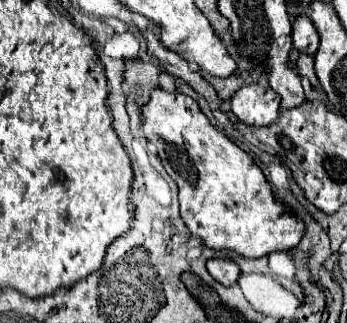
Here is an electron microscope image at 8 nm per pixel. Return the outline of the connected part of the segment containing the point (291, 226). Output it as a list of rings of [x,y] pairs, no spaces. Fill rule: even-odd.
[[[162,89],[152,91],[152,99],[148,105],[142,107],[144,117],[144,135],[148,141],[152,141],[158,147],[158,157],[162,159],[164,169],[168,175],[176,181],[180,189],[180,213],[188,227],[188,231],[204,241],[206,247],[212,249],[232,249],[244,257],[266,257],[274,251],[288,251],[294,249],[300,239],[304,237],[306,225],[300,221],[290,205],[276,199],[272,193],[270,183],[266,181],[260,167],[254,163],[254,159],[236,143],[232,143],[222,131],[214,129],[214,125],[208,121],[208,117],[200,111],[198,103],[176,91],[166,93]]]

